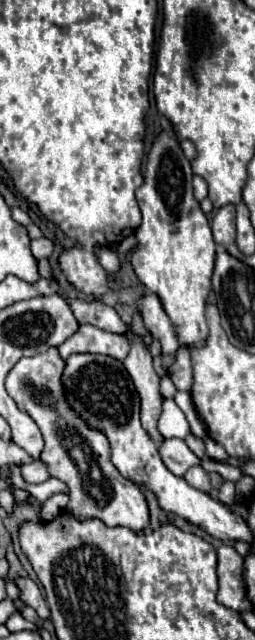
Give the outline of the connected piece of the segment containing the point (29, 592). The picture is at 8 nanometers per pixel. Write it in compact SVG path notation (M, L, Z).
M30 577L16 579L16 585L18 585L20 591L22 591L22 593L20 593L20 599L24 601L24 605L30 605L30 607L38 613L38 617L40 617L42 621L50 619L50 609L48 609L48 605L46 605L46 601L44 601L38 585L36 585Z

